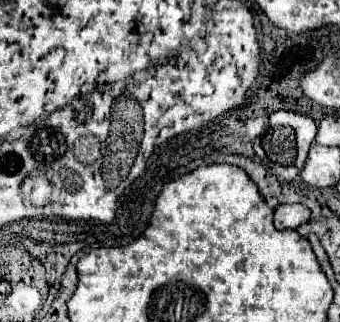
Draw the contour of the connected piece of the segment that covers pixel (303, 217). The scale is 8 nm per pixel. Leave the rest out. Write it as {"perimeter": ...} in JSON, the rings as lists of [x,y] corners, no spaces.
{"perimeter":[[[279,205],[275,209],[277,229],[297,229],[309,221],[309,209],[305,205]]]}

